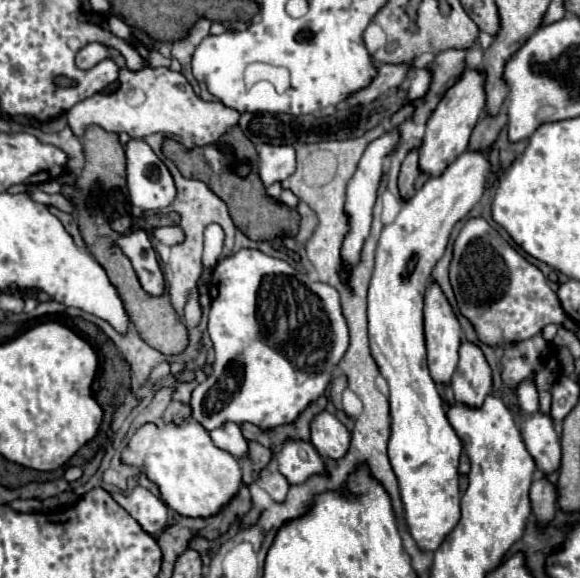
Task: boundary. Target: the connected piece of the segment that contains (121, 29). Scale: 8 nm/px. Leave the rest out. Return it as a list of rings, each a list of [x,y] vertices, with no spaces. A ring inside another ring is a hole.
[[[110,17],[108,19],[108,25],[110,25],[110,31],[116,35],[116,37],[120,37],[120,39],[124,39],[124,41],[128,41],[130,43],[130,37],[132,37],[132,29],[124,23],[124,21],[120,21],[118,17]]]

